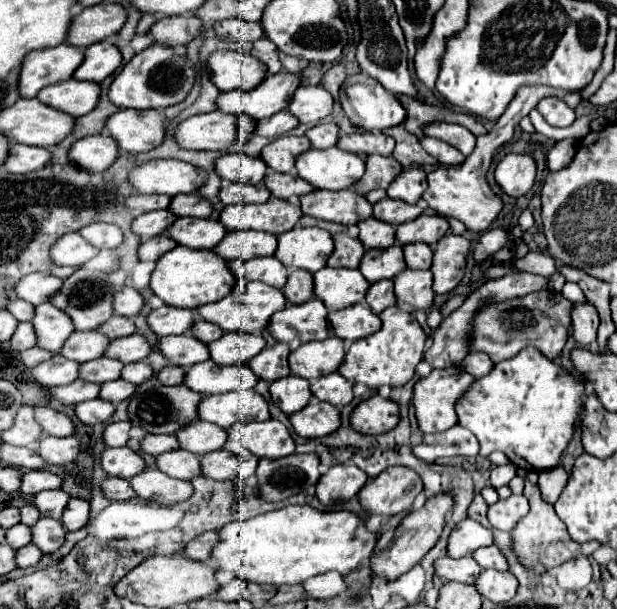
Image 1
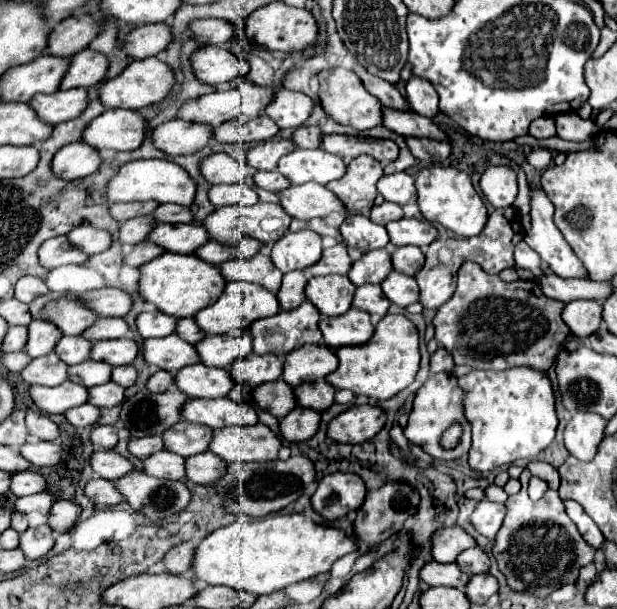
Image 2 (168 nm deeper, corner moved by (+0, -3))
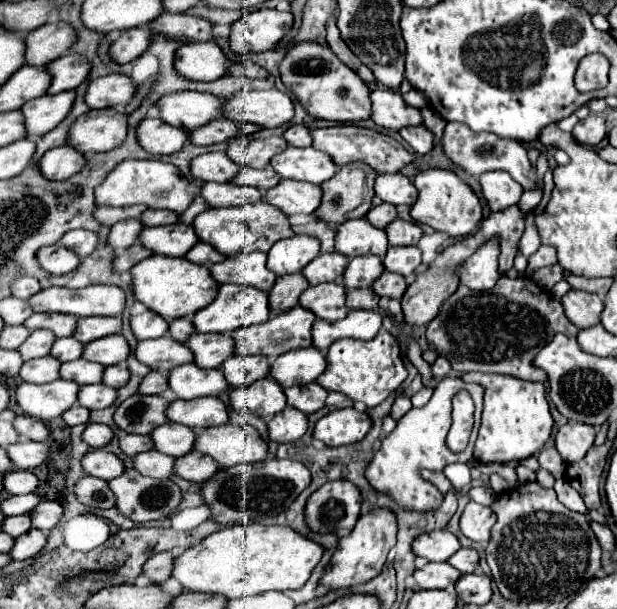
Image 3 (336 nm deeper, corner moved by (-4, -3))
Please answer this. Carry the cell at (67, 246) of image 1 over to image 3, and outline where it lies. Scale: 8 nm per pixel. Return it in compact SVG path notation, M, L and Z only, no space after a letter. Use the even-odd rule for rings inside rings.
M52 244L38 250L38 262L48 274L68 274L78 268L80 258L68 248L62 248L60 244Z

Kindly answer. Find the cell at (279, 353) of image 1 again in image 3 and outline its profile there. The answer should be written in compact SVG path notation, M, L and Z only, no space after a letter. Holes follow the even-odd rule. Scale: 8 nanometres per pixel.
M234 354L222 364L222 372L230 386L242 388L262 380L270 372L270 362L266 356L242 356Z

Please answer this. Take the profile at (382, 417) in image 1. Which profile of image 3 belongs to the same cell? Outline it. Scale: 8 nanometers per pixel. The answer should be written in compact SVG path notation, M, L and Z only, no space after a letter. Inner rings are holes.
M354 408L334 410L320 418L314 428L314 438L322 440L326 446L344 446L360 442L372 428L372 418L366 412Z

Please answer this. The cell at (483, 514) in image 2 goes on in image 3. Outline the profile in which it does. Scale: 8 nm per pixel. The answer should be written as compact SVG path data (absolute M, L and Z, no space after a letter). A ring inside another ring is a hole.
M468 502L466 510L462 512L460 518L460 530L464 536L468 536L474 542L488 544L490 542L490 528L494 526L496 516L488 506Z

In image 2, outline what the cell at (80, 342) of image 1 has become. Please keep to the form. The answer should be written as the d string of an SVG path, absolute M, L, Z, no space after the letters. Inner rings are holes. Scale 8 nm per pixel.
M62 336L56 344L56 354L60 356L62 362L66 364L80 364L84 360L88 360L90 356L90 340L82 338L82 336Z

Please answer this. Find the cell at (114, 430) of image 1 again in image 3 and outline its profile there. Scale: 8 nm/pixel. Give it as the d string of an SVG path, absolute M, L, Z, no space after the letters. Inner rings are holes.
M88 424L82 432L82 440L92 448L104 448L114 438L114 430L106 424Z

